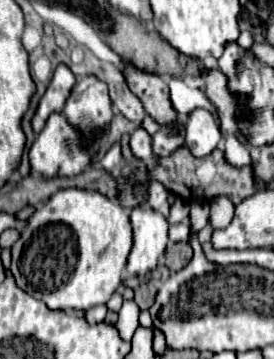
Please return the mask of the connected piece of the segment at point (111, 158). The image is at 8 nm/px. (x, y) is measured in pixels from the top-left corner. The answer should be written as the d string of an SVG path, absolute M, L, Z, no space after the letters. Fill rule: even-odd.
M120 141L118 143L114 143L112 147L110 147L110 151L102 157L102 161L100 161L100 165L106 169L106 171L112 171L116 165L120 165L122 163L122 149L120 149L122 145L120 145Z

